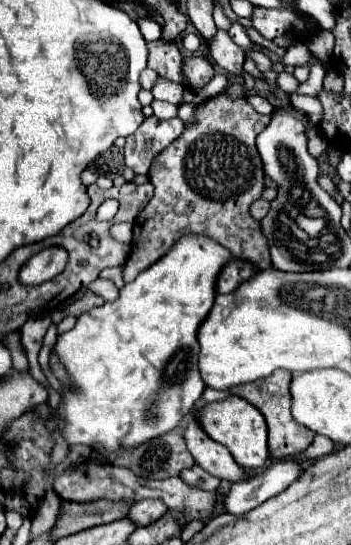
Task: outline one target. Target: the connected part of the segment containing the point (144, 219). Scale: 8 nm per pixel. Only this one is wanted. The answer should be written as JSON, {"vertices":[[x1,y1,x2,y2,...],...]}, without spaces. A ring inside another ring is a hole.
{"vertices":[[215,94,205,100,195,110,195,122,185,126,183,134,165,148,151,166,149,182,154,187,154,195,147,208,139,214,139,222,133,226,133,252,123,266,123,280,131,282,139,272,149,268,155,260,165,256,173,242,187,232,207,234,217,238,225,248,233,252,233,256,243,258,255,264,259,270,267,270,271,266,269,260,269,244,261,232,259,222,249,214,249,206,261,196,265,190,265,172,263,162,255,146,255,136,267,126,267,116,257,114,247,98,229,98,227,94]]}

